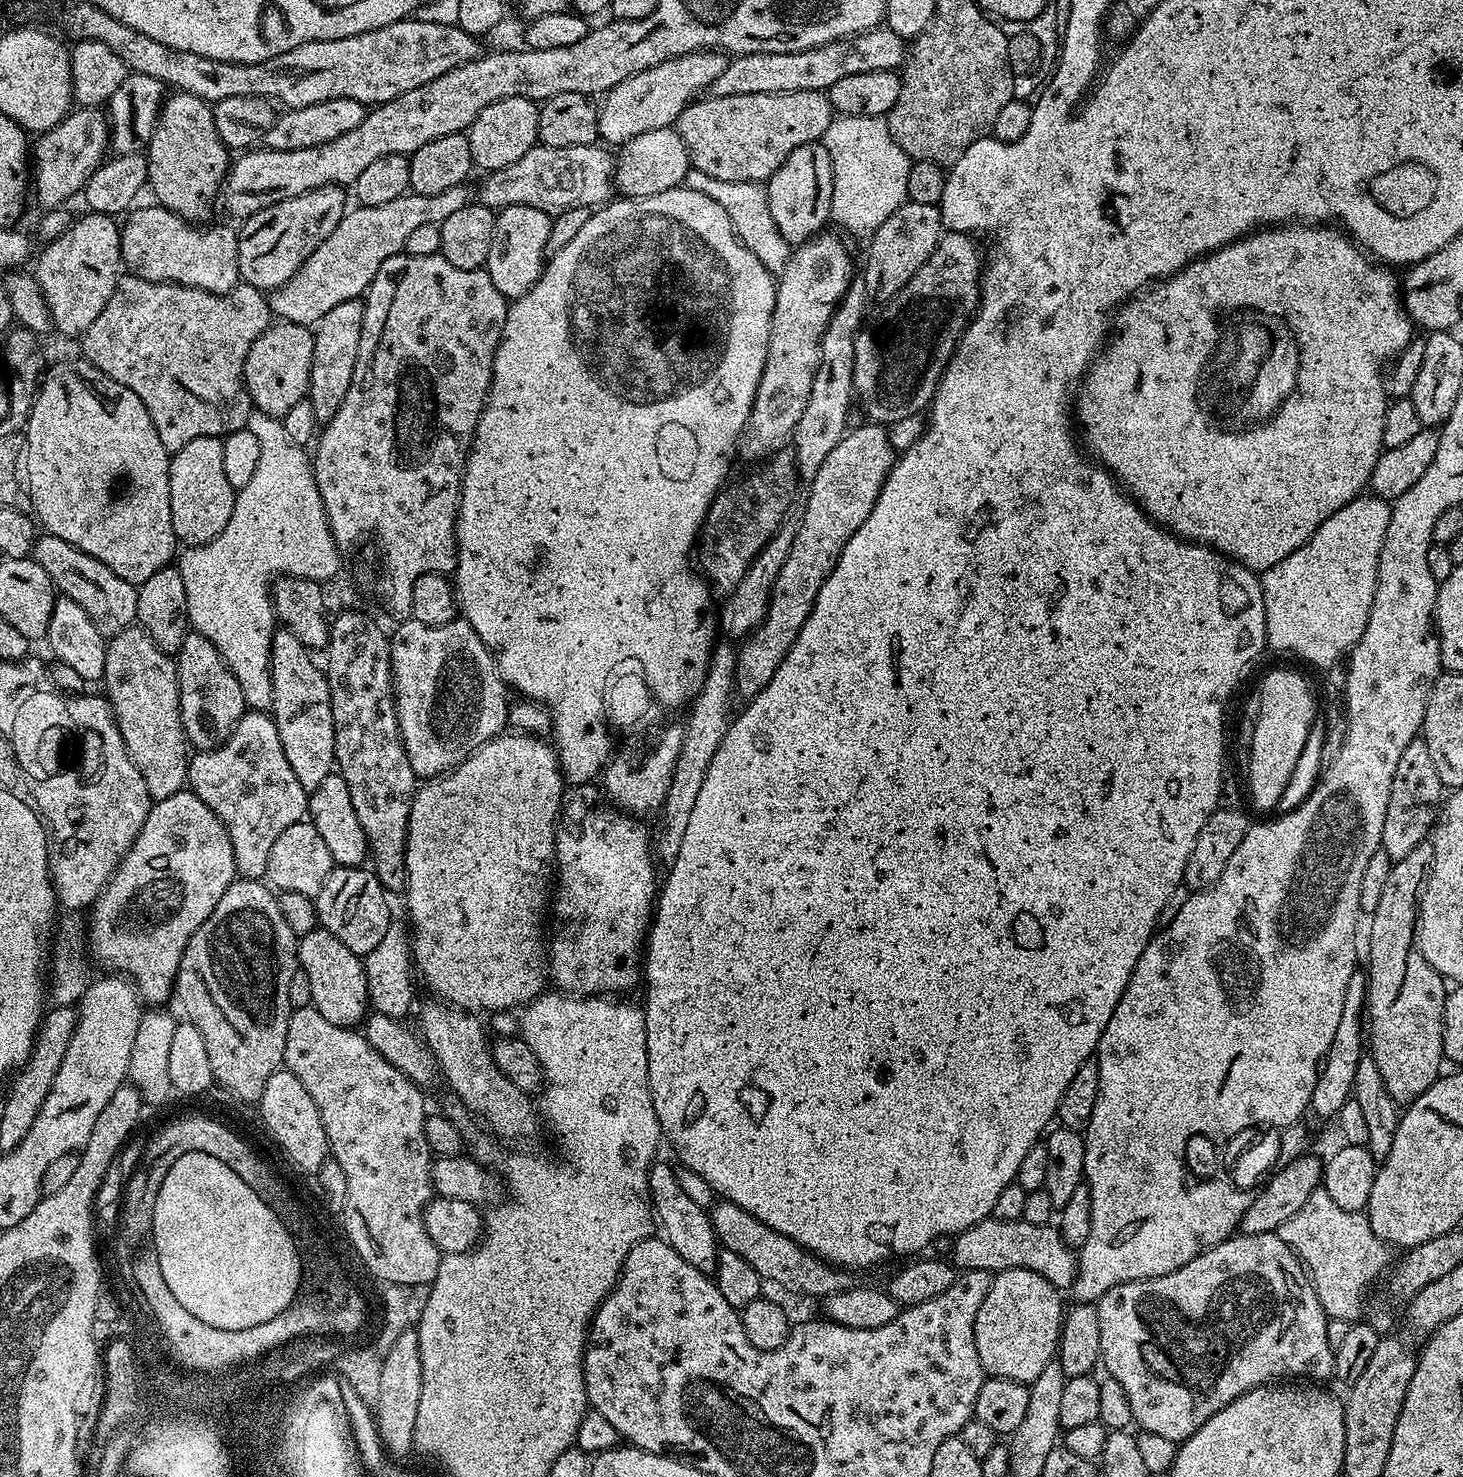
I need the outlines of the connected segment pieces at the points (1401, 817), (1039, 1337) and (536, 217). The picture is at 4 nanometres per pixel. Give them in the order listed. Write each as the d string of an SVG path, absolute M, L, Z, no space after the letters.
M1422 738L1414 739L1398 757L1398 767L1390 782L1390 802L1386 806L1386 822L1382 822L1381 849L1393 862L1406 858L1414 846L1429 839L1436 818L1446 799L1442 778L1438 778L1438 766L1430 758L1430 750Z
M1015 1268L1014 1270L1006 1270L1005 1272L997 1272L993 1275L992 1285L986 1294L986 1298L982 1302L982 1306L976 1315L974 1322L974 1342L978 1346L978 1358L982 1362L985 1373L988 1376L1001 1376L1002 1378L1010 1378L1014 1382L1022 1382L1023 1384L1032 1384L1034 1378L1038 1378L1038 1374L1042 1374L1042 1370L1046 1370L1046 1366L1053 1363L1054 1357L1058 1352L1058 1345L1060 1342L1060 1326L1066 1311L1066 1304L1060 1301L1062 1296L1061 1289L1056 1288L1050 1282L1046 1282L1046 1278L1042 1278L1042 1274L1034 1274L1034 1270L1022 1270Z
M506 206L496 212L486 271L490 274L490 282L498 286L505 298L525 296L540 281L546 263L546 238L550 238L551 225L552 217L547 216L542 210L534 210L534 206Z

